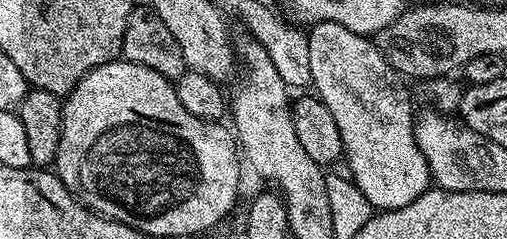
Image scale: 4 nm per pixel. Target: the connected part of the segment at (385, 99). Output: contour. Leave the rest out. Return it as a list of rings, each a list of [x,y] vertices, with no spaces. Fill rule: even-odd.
[[[319,23],[312,26],[307,34],[310,41],[311,85],[316,96],[320,97],[321,102],[327,107],[327,111],[331,111],[331,115],[335,115],[335,123],[339,126],[339,135],[343,139],[343,147],[345,148],[343,161],[344,164],[349,164],[348,176],[357,185],[359,191],[367,197],[367,201],[374,210],[398,209],[399,207],[407,207],[407,203],[415,203],[415,199],[419,199],[419,195],[423,195],[431,188],[431,178],[427,159],[423,155],[423,151],[419,151],[419,143],[415,139],[415,108],[413,109],[412,103],[409,102],[409,93],[405,90],[406,82],[401,74],[391,67],[391,63],[387,63],[387,59],[379,51],[376,40],[359,35],[355,31],[347,31],[347,27],[339,27],[339,23]]]

